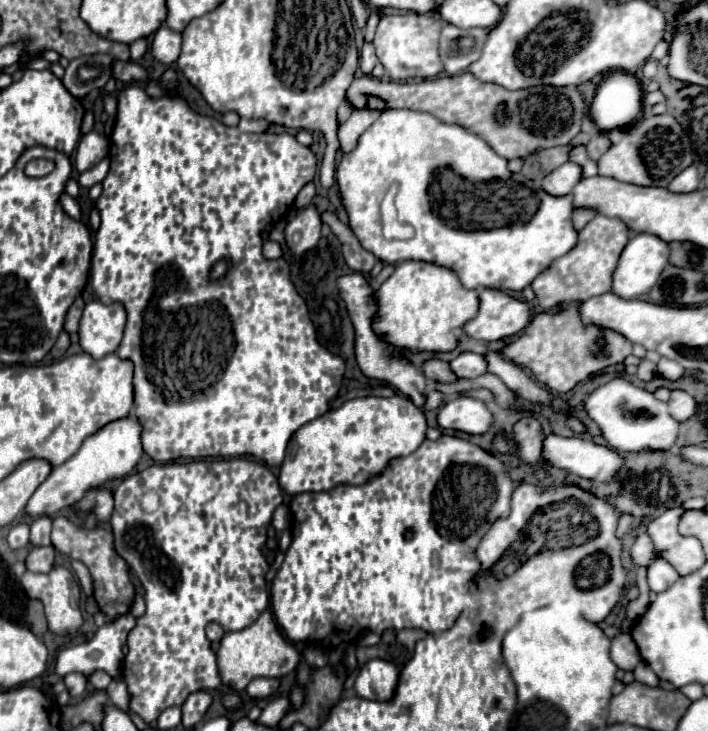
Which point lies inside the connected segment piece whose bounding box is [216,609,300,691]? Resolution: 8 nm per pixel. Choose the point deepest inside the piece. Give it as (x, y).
(260, 650)

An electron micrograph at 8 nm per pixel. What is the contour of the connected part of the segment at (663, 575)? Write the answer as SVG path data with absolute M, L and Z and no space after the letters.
M656 559L650 567L648 567L648 585L654 593L660 593L668 587L672 587L678 581L678 573L676 569L672 569L672 565L668 565L668 561L664 559Z

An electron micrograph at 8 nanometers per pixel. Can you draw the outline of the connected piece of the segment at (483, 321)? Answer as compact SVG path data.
M500 289L480 291L480 311L464 325L464 331L478 341L498 341L520 333L530 323L530 307Z

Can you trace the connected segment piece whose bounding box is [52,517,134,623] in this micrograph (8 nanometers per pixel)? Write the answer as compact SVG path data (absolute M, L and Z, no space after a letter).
M56 517L52 525L52 545L60 553L82 561L88 567L92 581L94 581L94 599L98 601L100 611L106 617L106 623L112 623L130 611L132 601L134 601L134 587L130 583L128 567L124 559L118 557L116 551L112 549L112 535L108 531L100 527L94 531L86 531L86 529L72 525L66 517Z

